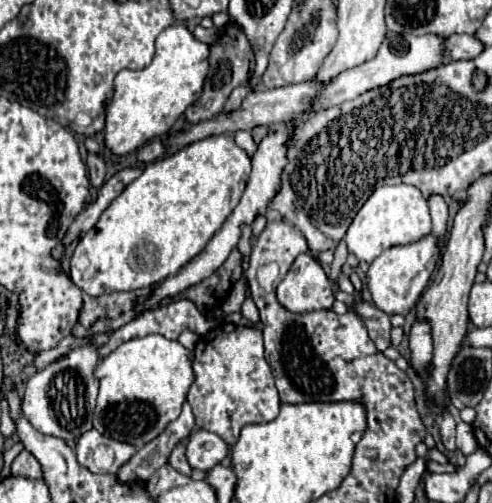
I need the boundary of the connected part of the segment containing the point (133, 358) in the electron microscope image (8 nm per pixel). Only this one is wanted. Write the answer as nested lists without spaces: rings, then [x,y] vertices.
[[[145,335],[119,345],[111,355],[101,359],[95,369],[99,395],[93,411],[93,427],[101,435],[137,449],[147,445],[179,417],[187,391],[195,379],[191,359],[193,353],[189,349],[163,335]]]

